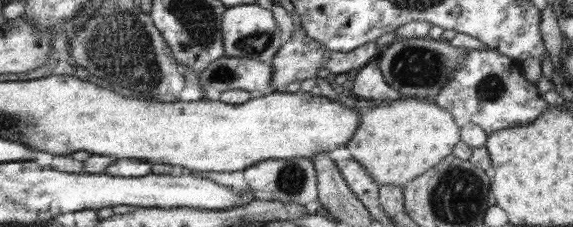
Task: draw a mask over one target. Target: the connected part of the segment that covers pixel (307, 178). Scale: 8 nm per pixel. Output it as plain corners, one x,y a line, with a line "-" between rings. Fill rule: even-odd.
309,158
263,160
243,170
248,190
256,200
314,205
318,198
317,172

